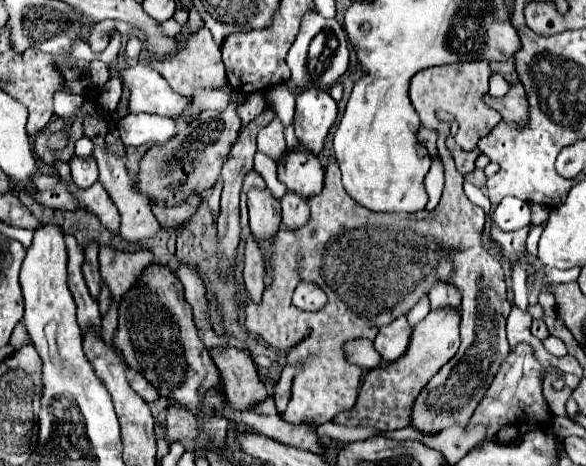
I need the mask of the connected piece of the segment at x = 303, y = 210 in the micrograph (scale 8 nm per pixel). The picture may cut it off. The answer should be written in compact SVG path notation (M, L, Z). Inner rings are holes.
M287 192L281 198L281 210L283 210L283 224L289 228L303 226L305 220L309 220L307 200L295 192Z

